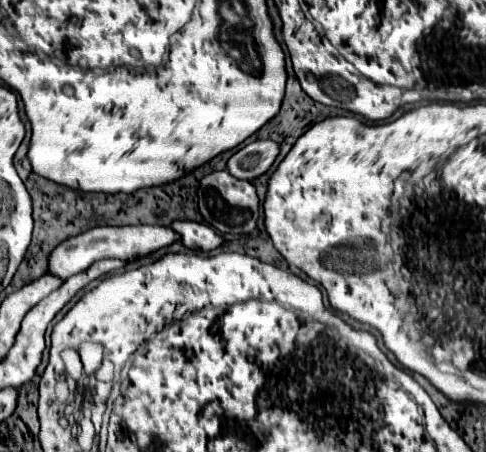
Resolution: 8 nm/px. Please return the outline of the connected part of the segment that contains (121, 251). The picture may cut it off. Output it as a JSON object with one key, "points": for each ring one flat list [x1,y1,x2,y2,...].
{"points":[[95,226,87,232,81,232,79,236,71,236,63,240,51,254,49,254,49,268,47,272,51,276,57,276,61,282,67,278,87,270,93,262,101,258,119,258,119,260,137,260,141,256,147,256,159,248,165,248,173,242,177,242,179,236,167,228,167,226]]}

